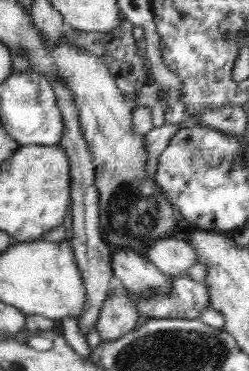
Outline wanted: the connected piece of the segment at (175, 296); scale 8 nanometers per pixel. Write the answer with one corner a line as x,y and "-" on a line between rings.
187,275
171,279
171,292
169,294
137,298
135,294
128,293
139,311
139,316
147,316
147,319
198,318
201,311
210,302
207,285
204,282
193,280

